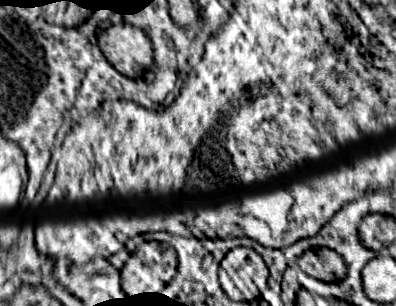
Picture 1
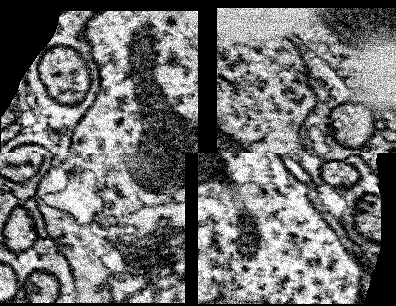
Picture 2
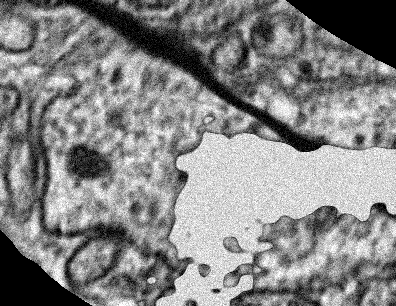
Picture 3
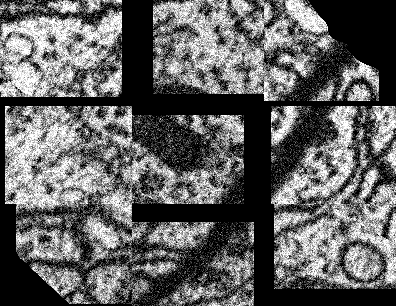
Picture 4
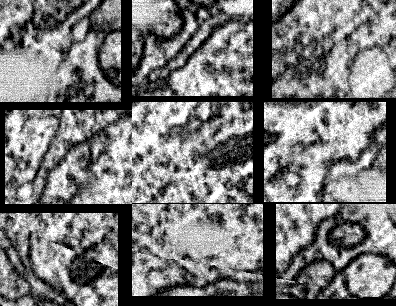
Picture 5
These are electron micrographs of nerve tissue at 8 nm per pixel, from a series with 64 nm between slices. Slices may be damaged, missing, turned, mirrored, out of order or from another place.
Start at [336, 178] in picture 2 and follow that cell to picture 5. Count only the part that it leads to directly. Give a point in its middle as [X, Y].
[165, 21]

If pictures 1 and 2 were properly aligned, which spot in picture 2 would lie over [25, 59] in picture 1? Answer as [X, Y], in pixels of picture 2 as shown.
[369, 32]

